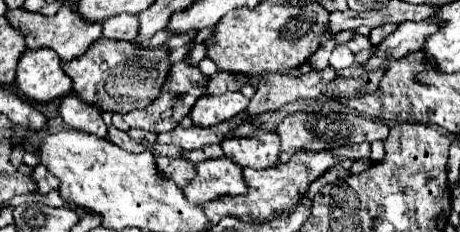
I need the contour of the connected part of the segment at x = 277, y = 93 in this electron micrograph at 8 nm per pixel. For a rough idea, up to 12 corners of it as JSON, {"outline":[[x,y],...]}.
{"outline":[[335,69],[263,75],[245,109],[253,119],[319,97]]}

